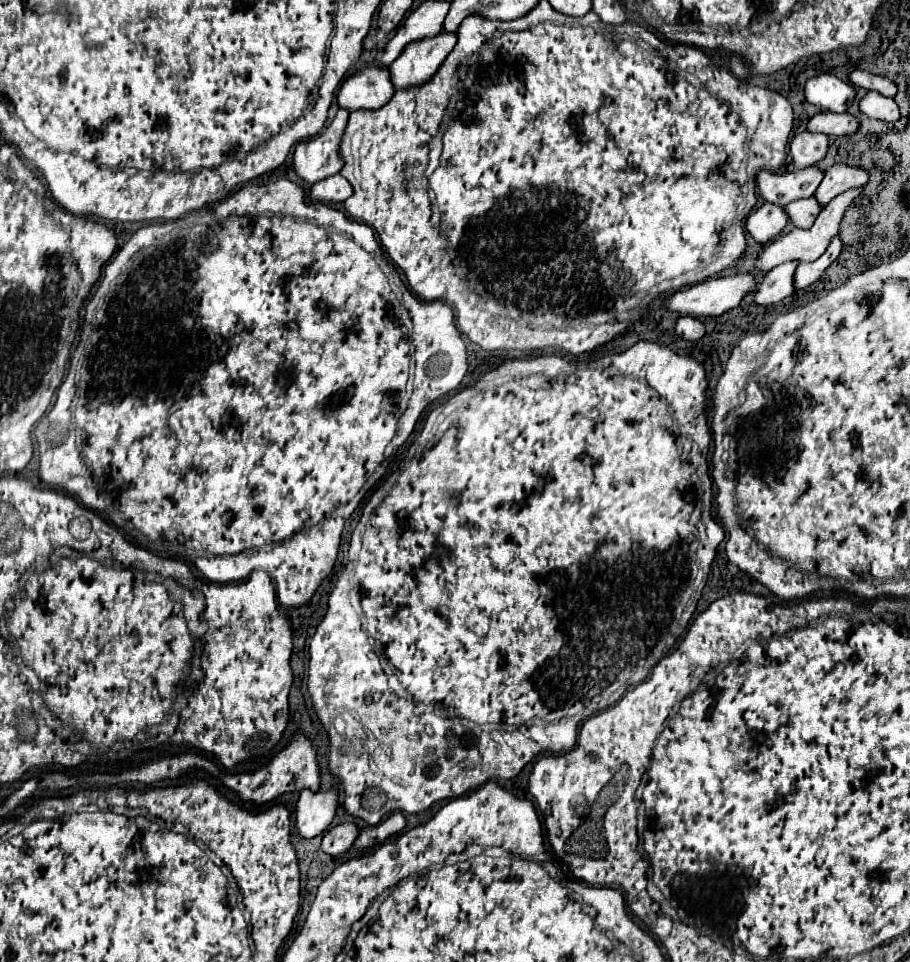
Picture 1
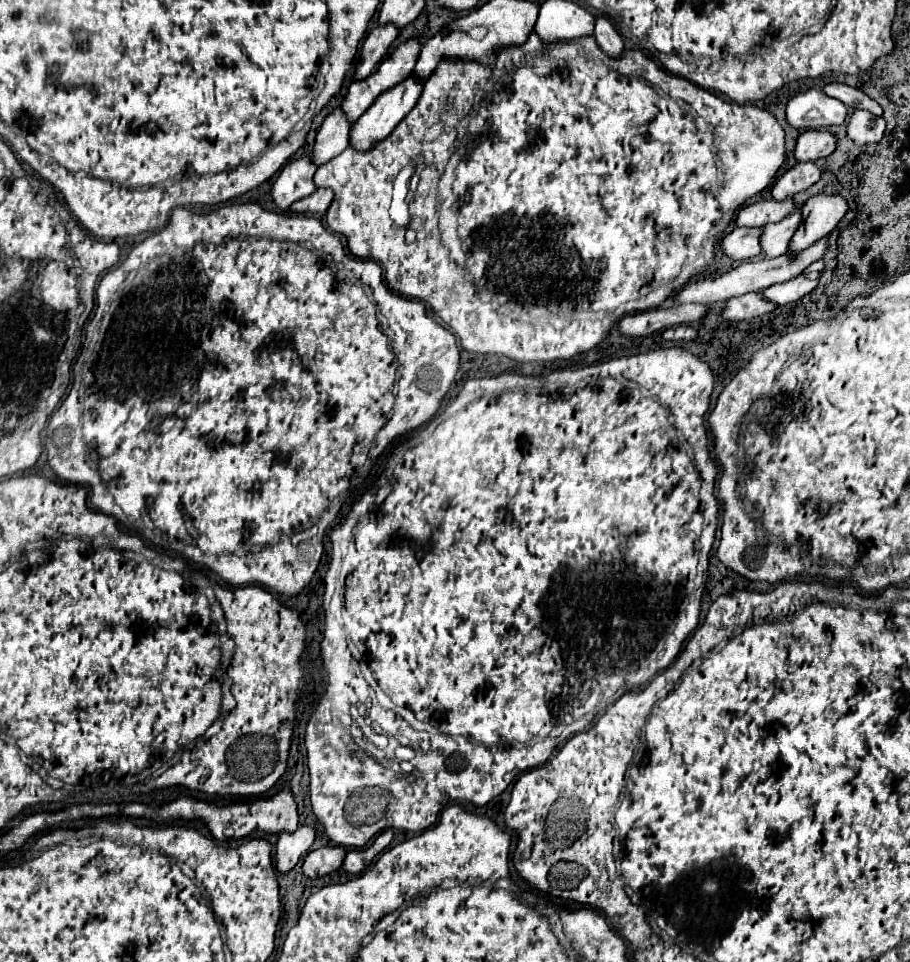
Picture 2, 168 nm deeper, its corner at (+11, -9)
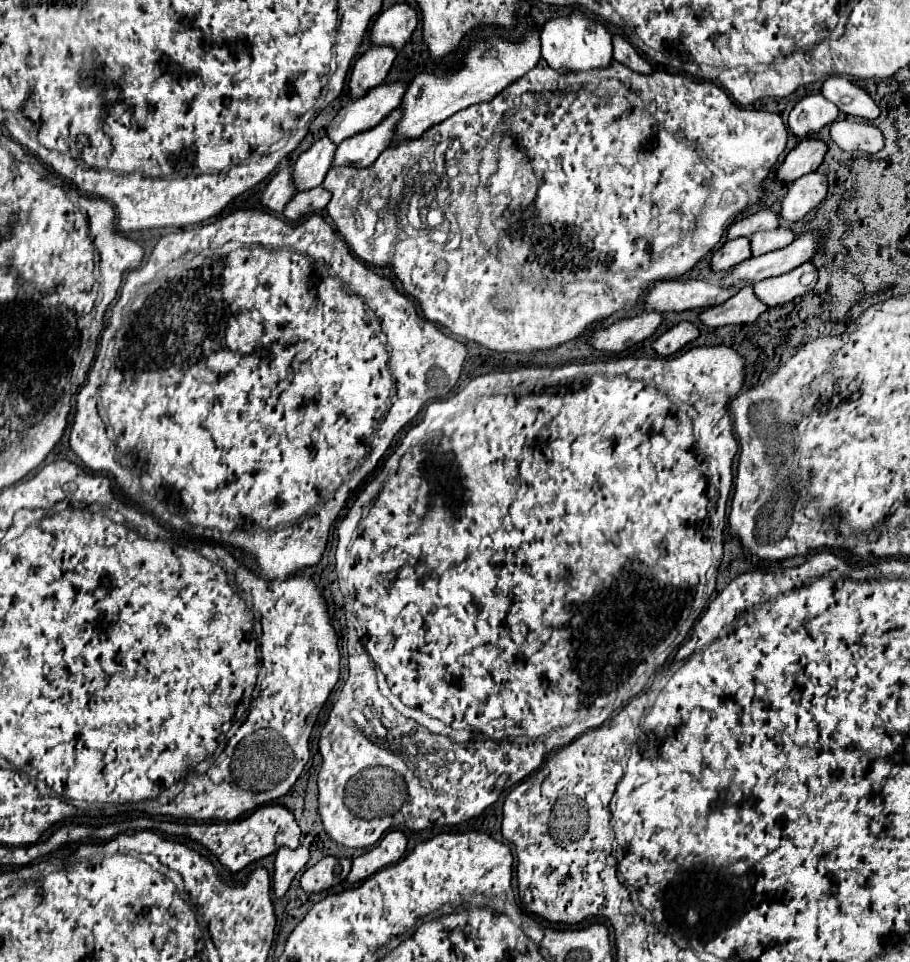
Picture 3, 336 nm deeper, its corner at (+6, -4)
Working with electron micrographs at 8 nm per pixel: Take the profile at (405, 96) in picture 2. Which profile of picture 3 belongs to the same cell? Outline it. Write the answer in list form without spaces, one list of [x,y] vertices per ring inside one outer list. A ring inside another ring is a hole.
[[[401,106],[391,110],[375,128],[367,132],[359,132],[353,138],[343,140],[337,146],[335,152],[335,166],[341,164],[353,164],[353,166],[369,166],[369,162],[375,162],[375,158],[391,144],[391,140],[397,134],[397,122],[401,120]]]

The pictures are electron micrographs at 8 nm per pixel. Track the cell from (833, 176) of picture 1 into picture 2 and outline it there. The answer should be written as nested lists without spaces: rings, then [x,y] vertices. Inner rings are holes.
[[[816,195],[802,207],[802,223],[798,231],[794,233],[788,255],[796,257],[810,245],[814,245],[818,239],[828,237],[840,219],[844,217],[848,205],[840,195]]]

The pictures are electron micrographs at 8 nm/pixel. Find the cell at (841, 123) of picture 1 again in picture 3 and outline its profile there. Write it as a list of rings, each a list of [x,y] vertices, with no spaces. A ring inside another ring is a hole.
[[[805,138],[801,140],[785,158],[781,168],[777,170],[777,180],[793,182],[807,172],[819,168],[827,154],[827,144],[819,138]]]

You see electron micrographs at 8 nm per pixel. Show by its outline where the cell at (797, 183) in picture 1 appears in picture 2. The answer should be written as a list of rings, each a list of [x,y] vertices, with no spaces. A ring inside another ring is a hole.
[[[764,199],[764,201],[748,205],[746,209],[740,209],[734,223],[736,223],[736,227],[758,227],[758,229],[762,229],[766,223],[782,221],[792,211],[794,211],[792,199],[786,199],[786,201]]]

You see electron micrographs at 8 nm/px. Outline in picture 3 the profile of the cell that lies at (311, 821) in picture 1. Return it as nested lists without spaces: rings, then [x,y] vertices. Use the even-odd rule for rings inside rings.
[[[281,846],[277,850],[275,856],[275,876],[273,876],[273,886],[275,886],[275,896],[281,898],[291,880],[295,878],[295,874],[307,864],[309,860],[309,848],[307,846],[297,846],[297,848],[289,848],[289,846]]]

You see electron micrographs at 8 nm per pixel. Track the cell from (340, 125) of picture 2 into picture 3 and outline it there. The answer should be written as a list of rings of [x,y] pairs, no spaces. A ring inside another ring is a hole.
[[[323,136],[307,152],[299,156],[299,160],[293,166],[293,178],[295,178],[297,190],[321,186],[327,170],[333,164],[335,150],[337,146],[327,136]]]

